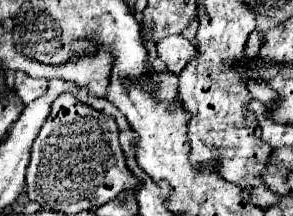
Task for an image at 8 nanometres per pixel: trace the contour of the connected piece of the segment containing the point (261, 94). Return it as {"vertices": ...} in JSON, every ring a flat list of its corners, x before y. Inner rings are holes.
{"vertices":[[250,76,248,90,250,90,250,96,252,96,254,100,260,100,262,104,268,104,268,102,276,100,276,92,272,92,272,90,268,88,268,84,264,84,262,80,256,80,256,76]]}

